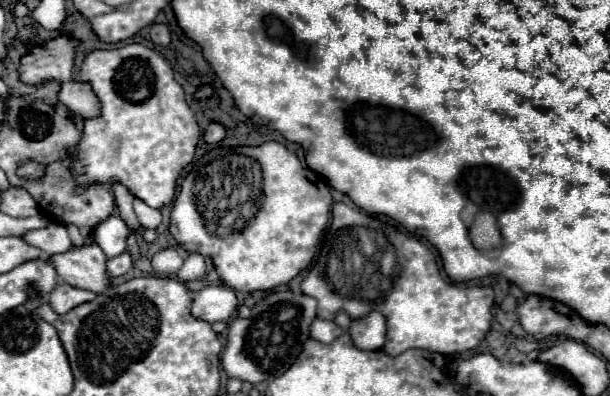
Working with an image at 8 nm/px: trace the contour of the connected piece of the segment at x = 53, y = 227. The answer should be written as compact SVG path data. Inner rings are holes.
M49 224L43 230L29 230L21 238L31 246L41 248L47 256L67 252L67 250L73 248L73 244L71 244L71 240L67 236L67 230L61 224Z

